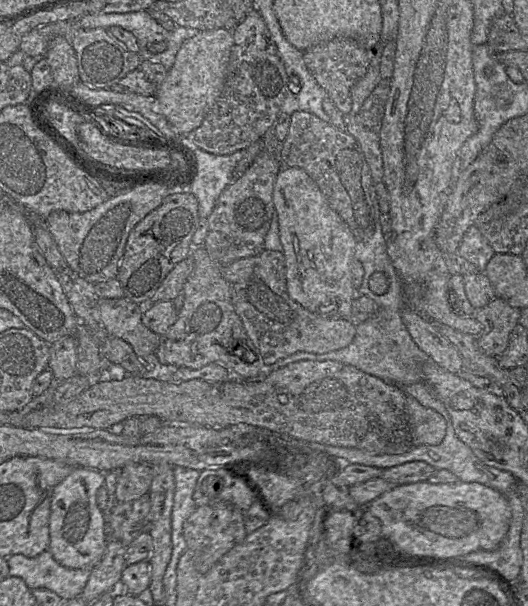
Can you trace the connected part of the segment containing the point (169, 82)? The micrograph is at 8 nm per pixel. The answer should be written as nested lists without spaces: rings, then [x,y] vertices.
[[[225,28],[200,31],[182,44],[175,64],[156,92],[161,113],[181,135],[196,130],[221,96],[233,46],[233,30]]]

